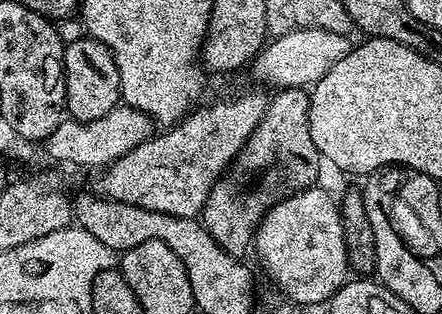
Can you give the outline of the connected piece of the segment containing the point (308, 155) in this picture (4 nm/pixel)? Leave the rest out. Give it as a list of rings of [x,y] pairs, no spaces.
[[[284,87],[276,90],[274,95],[257,129],[253,129],[249,141],[240,149],[233,164],[233,171],[239,175],[263,175],[268,192],[247,192],[239,180],[223,177],[215,182],[203,206],[201,222],[205,229],[221,249],[235,259],[243,259],[246,251],[252,250],[255,229],[268,210],[275,206],[276,197],[305,191],[318,180],[315,178],[319,175],[321,156],[309,133],[310,94],[301,87]]]

